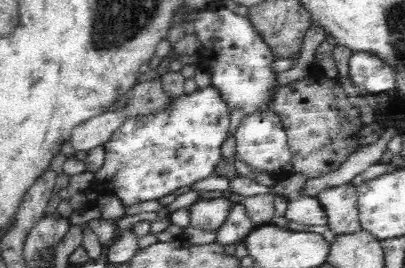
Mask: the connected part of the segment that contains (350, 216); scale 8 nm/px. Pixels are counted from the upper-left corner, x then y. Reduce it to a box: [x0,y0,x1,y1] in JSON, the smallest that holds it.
[315,182,359,234]

